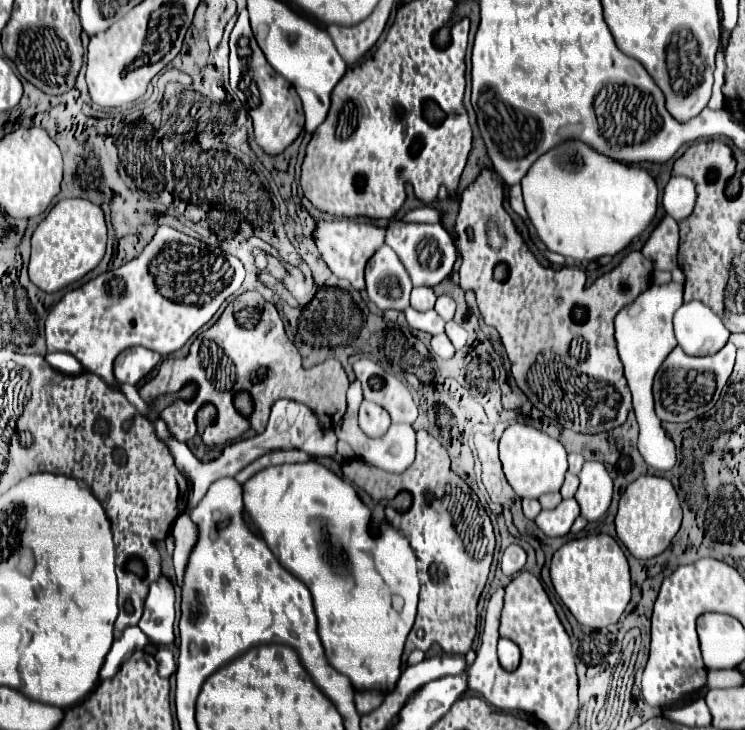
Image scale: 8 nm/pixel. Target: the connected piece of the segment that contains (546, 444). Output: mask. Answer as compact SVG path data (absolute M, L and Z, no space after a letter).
M512 423L500 439L500 461L504 465L504 475L516 495L528 497L528 499L538 499L544 493L554 493L562 487L564 475L568 469L566 463L566 449L562 447L560 441L548 437L546 433L522 425L522 423Z

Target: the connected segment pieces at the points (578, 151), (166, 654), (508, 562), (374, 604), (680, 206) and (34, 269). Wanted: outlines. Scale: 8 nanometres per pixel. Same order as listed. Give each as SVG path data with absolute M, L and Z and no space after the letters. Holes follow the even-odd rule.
M568 141L554 147L548 155L542 155L522 179L524 203L530 215L532 225L540 241L548 245L550 251L570 257L580 263L584 259L598 259L604 255L616 255L628 247L628 243L638 237L656 215L656 197L658 189L654 179L636 167L628 167L624 163L616 163L614 159L604 159L604 155L592 151L584 143Z
M160 646L154 655L158 663L158 672L161 677L170 678L177 670L173 652L166 646Z
M508 545L504 555L502 555L502 571L506 575L512 575L512 573L518 573L526 563L526 553L520 545Z
M318 461L276 465L258 471L244 485L244 509L274 551L280 565L302 579L312 593L318 617L318 635L328 663L352 681L356 691L390 693L402 673L402 651L406 635L416 617L418 571L416 555L392 525L382 525L380 533L370 533L370 509L360 501L354 487ZM394 597L402 599L402 609L394 607Z
M672 177L664 187L662 205L666 213L672 215L676 221L682 221L692 213L694 201L696 201L696 191L694 183L688 177Z
M62 199L32 235L32 257L28 265L30 279L46 293L64 289L82 279L104 257L106 251L106 219L104 211L88 199Z

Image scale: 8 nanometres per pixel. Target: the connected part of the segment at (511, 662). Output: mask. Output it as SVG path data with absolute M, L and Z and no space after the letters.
M510 639L498 641L498 659L506 671L514 671L520 663L520 649Z

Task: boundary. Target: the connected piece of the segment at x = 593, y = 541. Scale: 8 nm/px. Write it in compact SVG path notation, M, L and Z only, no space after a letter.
M604 533L564 543L552 557L550 577L562 603L578 623L592 629L608 627L620 619L630 601L630 569L620 545Z

